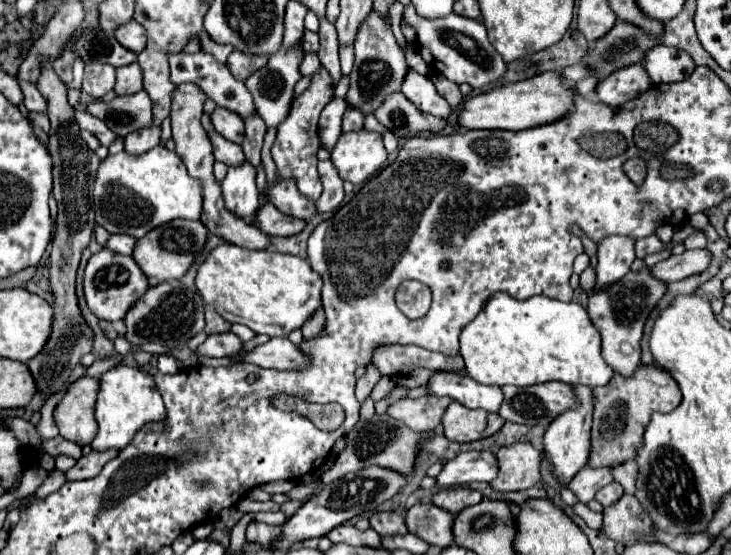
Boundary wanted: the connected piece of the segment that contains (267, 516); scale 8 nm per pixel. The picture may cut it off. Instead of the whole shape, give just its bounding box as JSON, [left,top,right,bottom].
[254,512,287,526]

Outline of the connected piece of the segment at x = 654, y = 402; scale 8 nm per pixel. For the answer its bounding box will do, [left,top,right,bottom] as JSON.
[589,364,681,468]

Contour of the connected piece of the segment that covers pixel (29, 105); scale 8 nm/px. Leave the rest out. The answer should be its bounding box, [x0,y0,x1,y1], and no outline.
[17,78,47,112]

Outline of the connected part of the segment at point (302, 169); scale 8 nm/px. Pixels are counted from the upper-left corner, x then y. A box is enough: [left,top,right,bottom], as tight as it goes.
[271,68,333,202]

